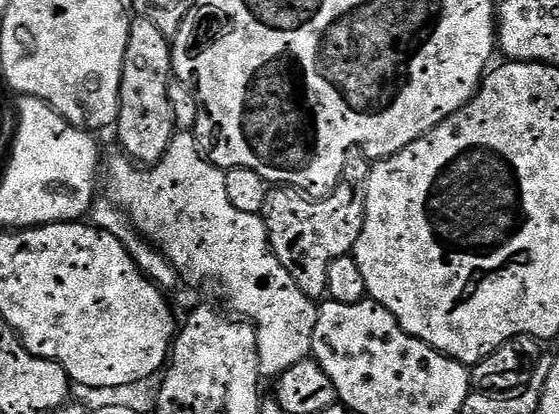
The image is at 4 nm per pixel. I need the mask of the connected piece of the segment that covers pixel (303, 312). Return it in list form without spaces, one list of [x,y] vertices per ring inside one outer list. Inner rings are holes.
[[[180,131],[173,136],[164,158],[151,167],[141,168],[127,156],[112,157],[108,161],[108,185],[115,204],[132,222],[136,232],[159,249],[160,254],[176,268],[181,282],[188,285],[204,285],[213,281],[228,300],[227,308],[239,315],[256,331],[260,372],[265,378],[275,379],[294,363],[302,363],[312,357],[314,323],[317,302],[306,296],[302,287],[290,279],[290,271],[278,263],[268,241],[268,232],[261,214],[246,215],[238,211],[226,195],[226,172],[213,165],[200,151],[195,136]]]

